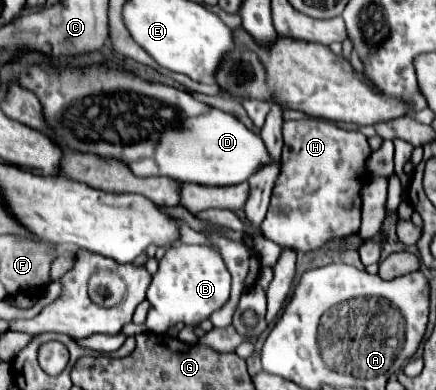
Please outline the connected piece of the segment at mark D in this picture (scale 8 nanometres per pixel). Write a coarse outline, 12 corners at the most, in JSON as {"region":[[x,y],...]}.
{"region":[[31,67],[71,149],[139,177],[227,187],[273,161],[187,91]]}

